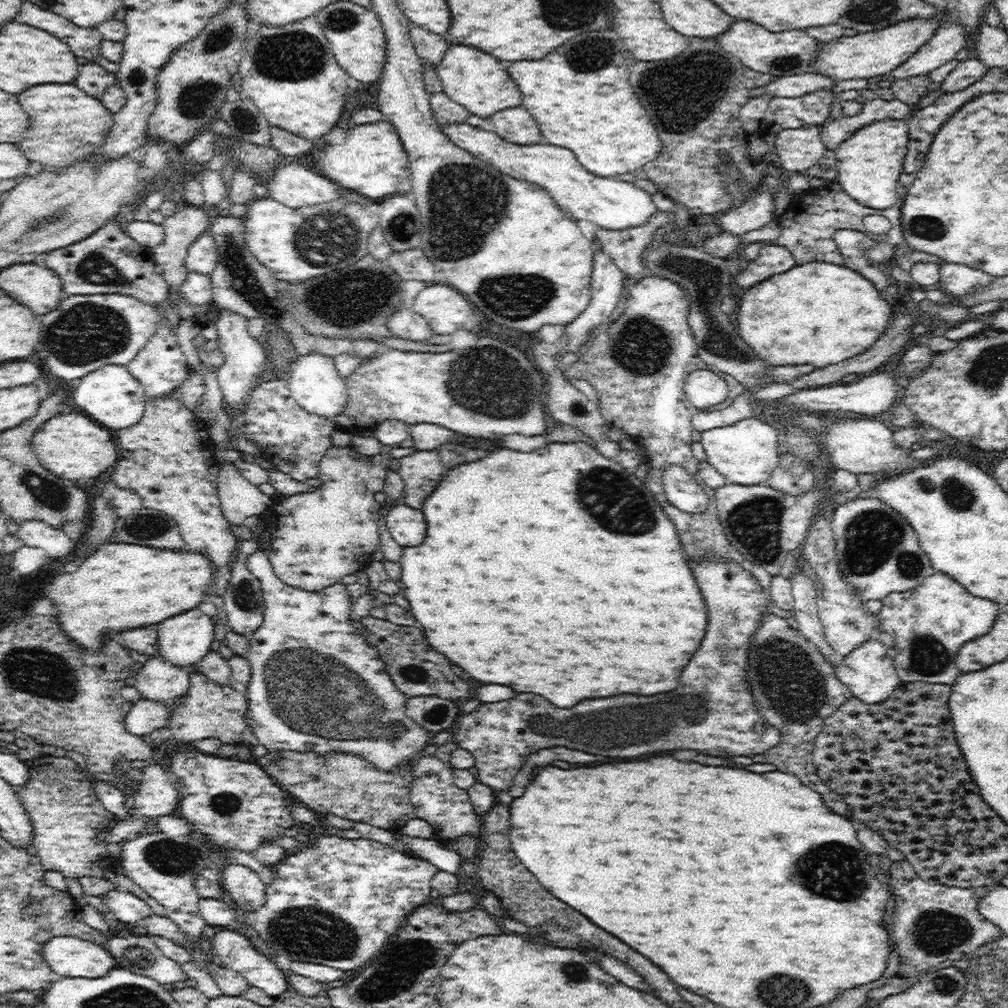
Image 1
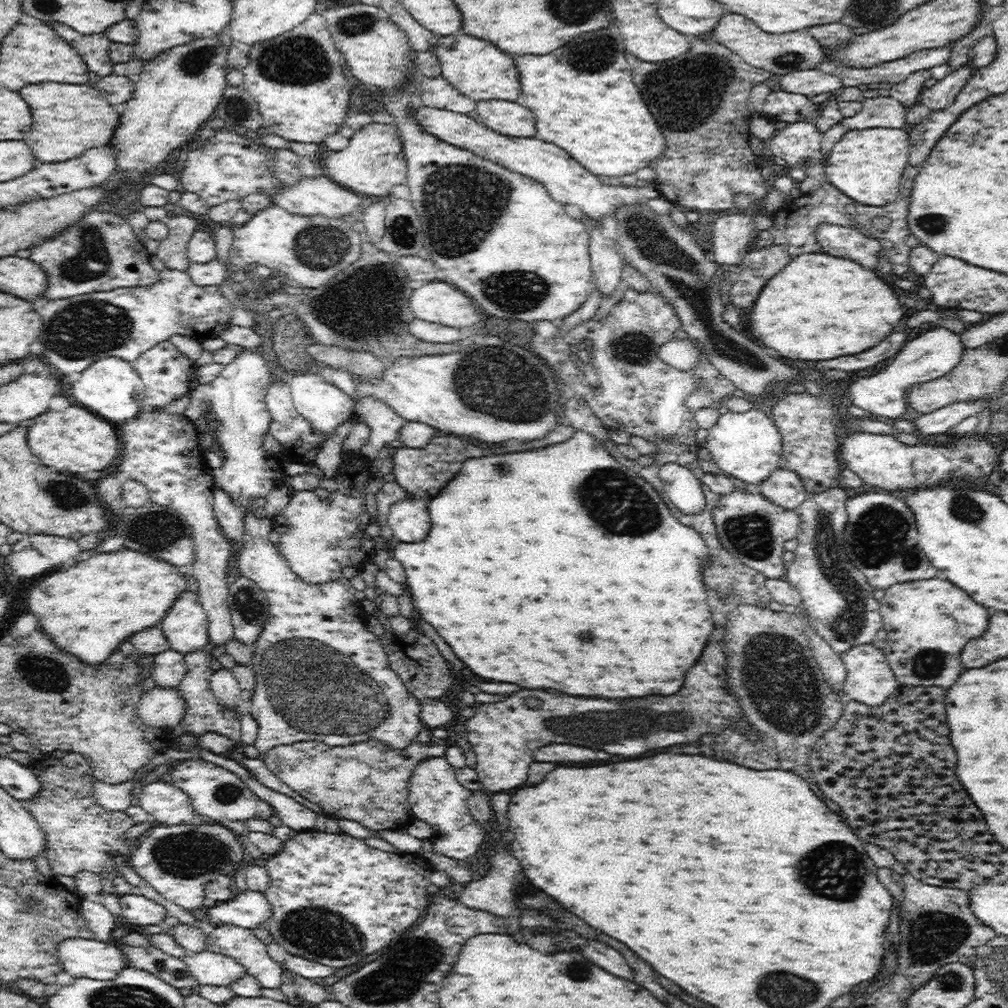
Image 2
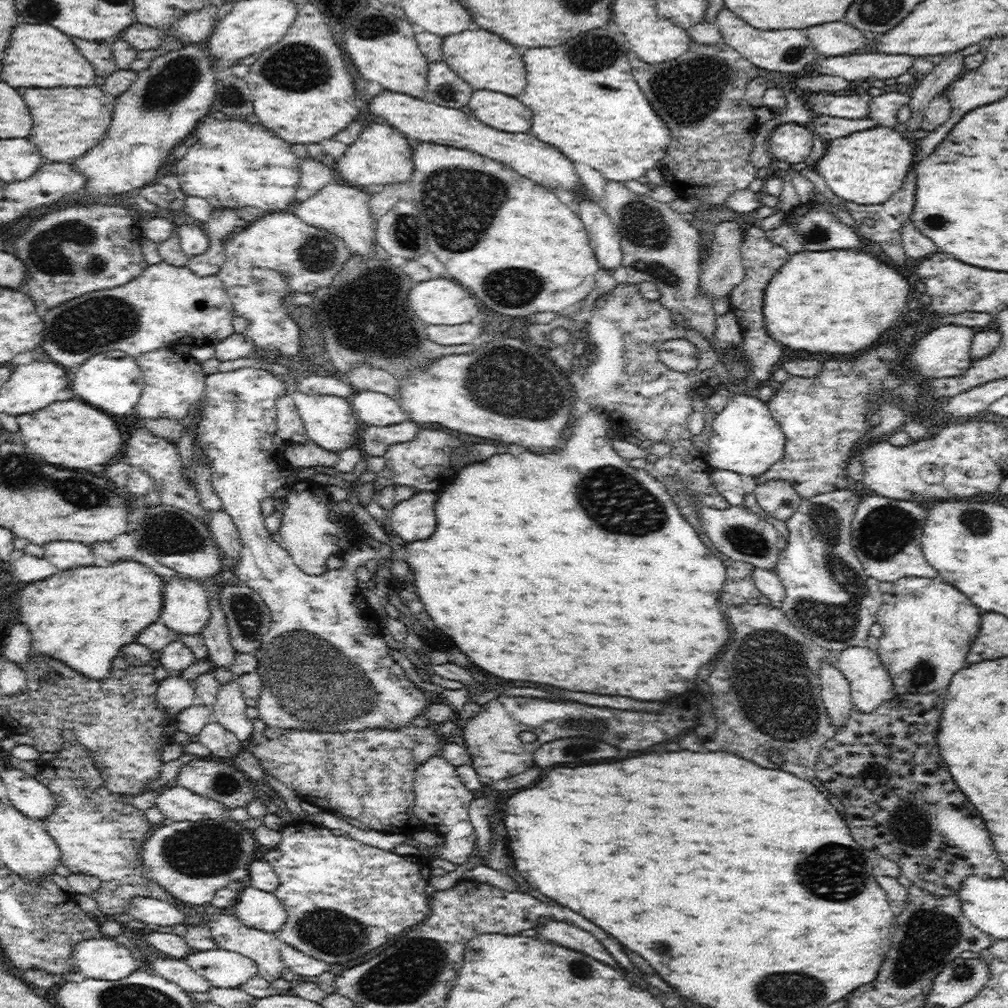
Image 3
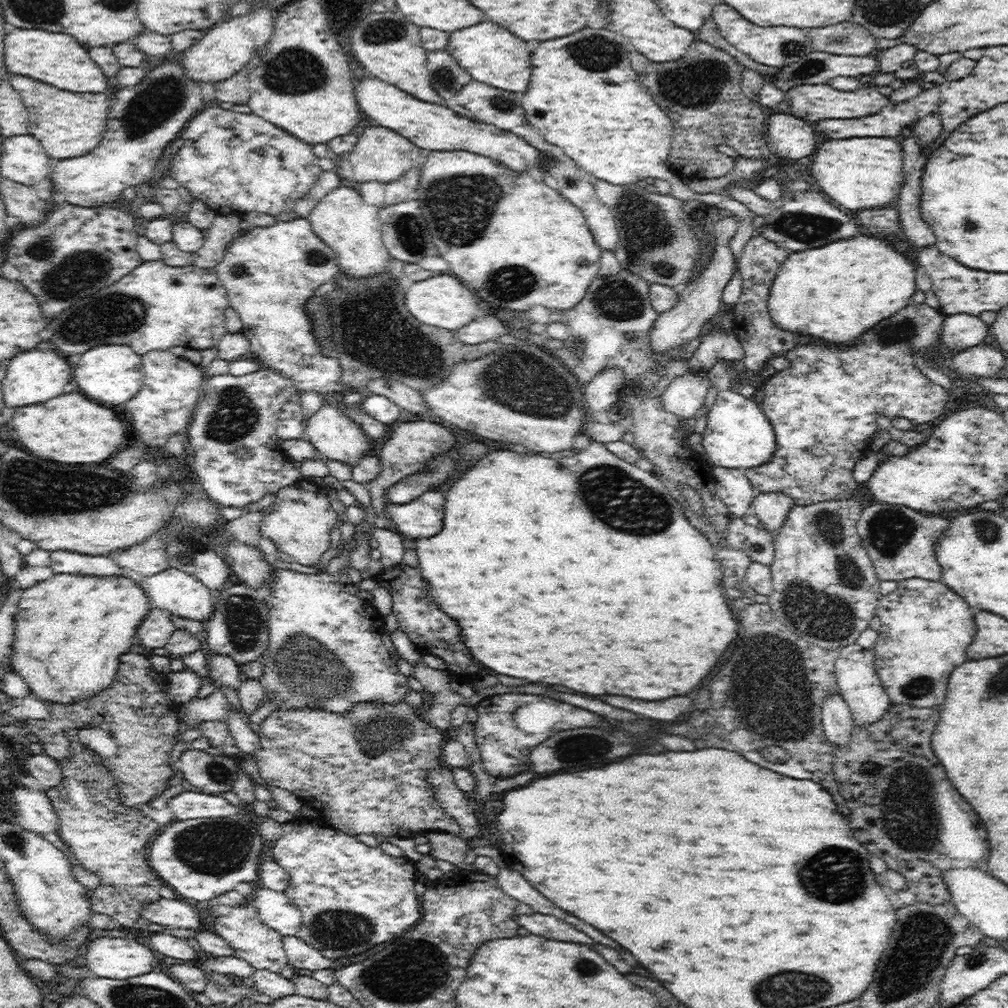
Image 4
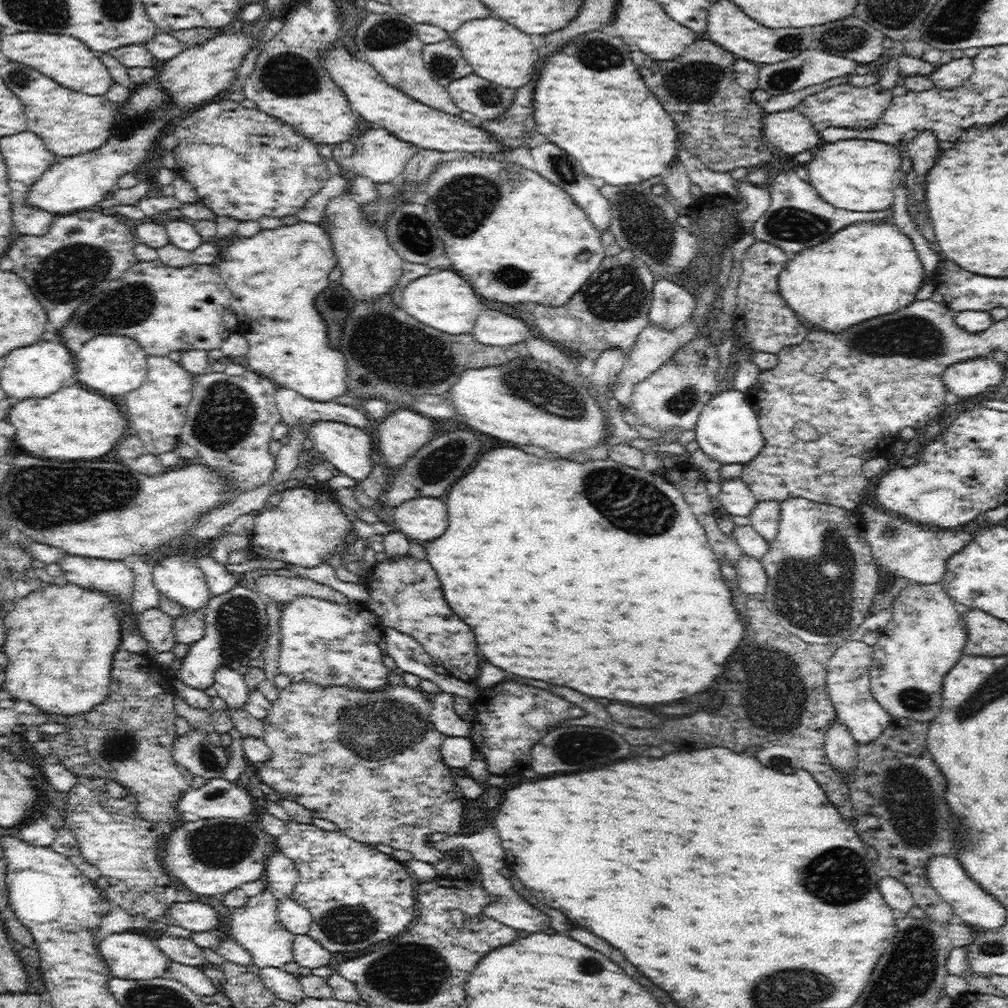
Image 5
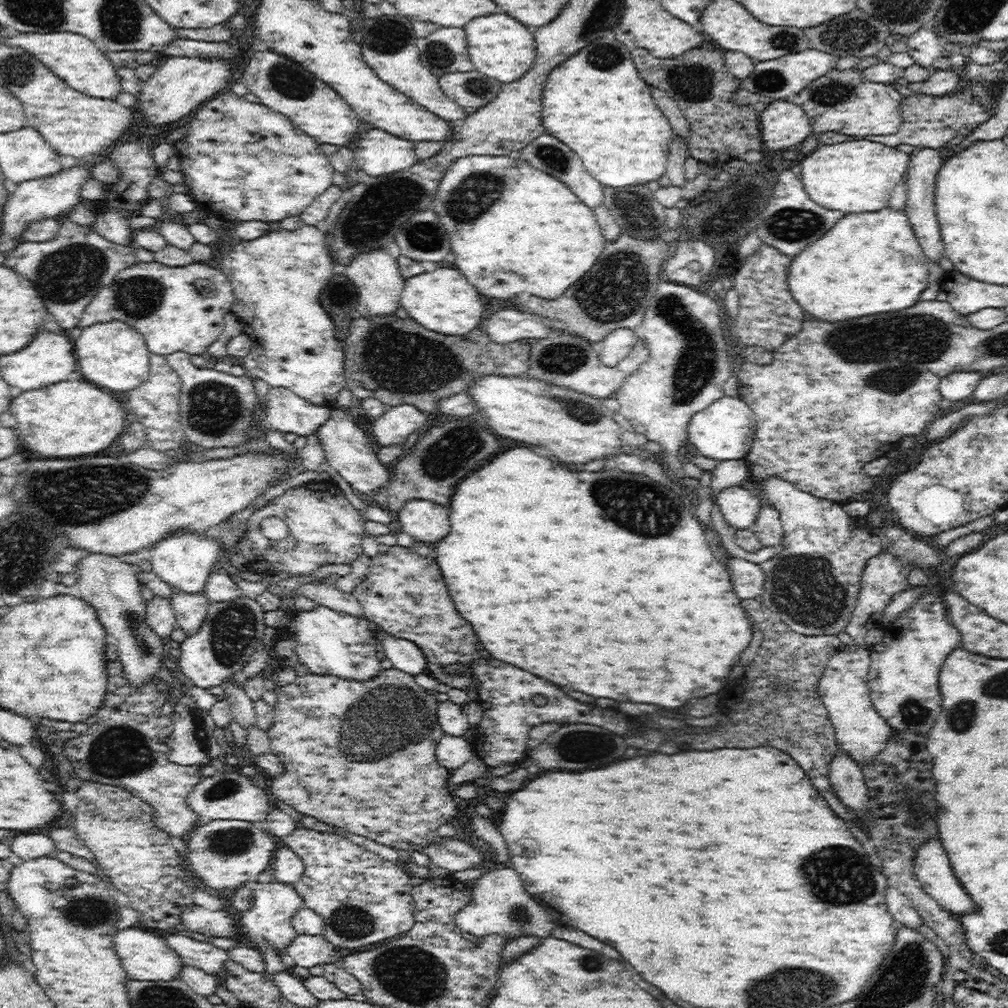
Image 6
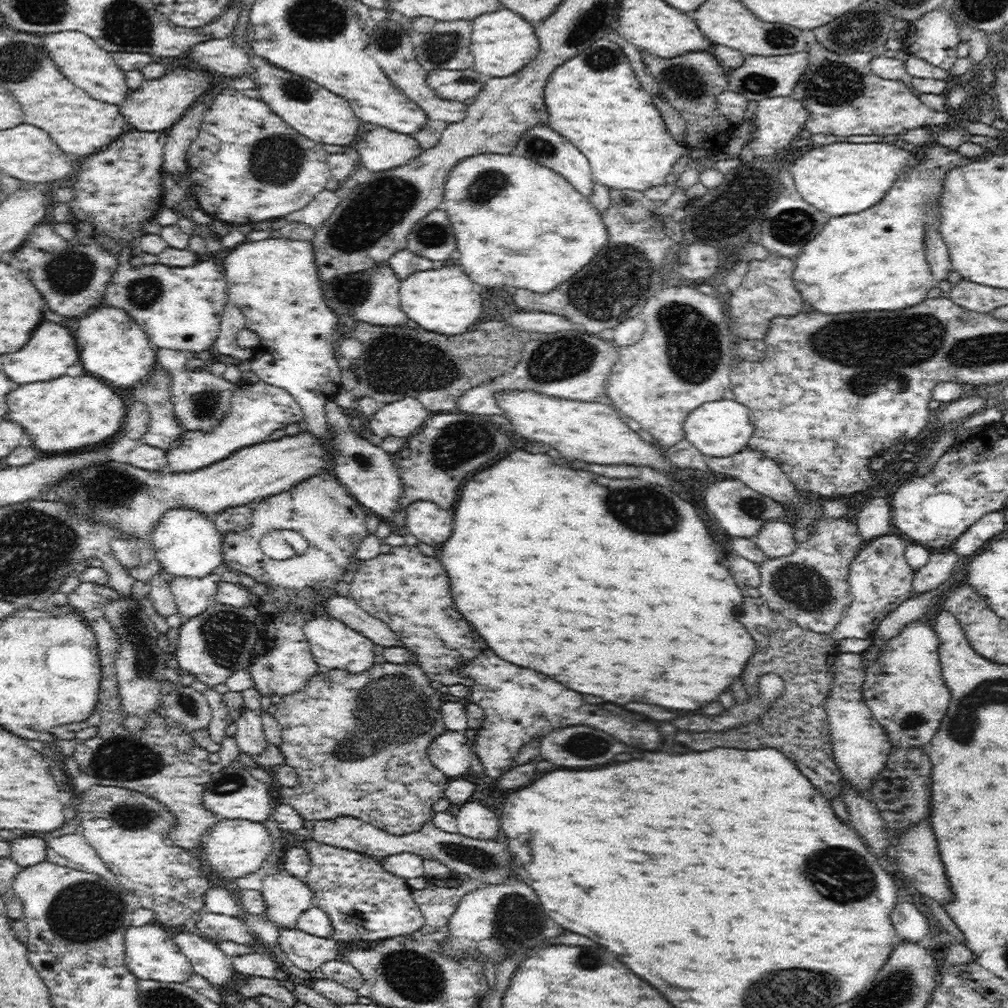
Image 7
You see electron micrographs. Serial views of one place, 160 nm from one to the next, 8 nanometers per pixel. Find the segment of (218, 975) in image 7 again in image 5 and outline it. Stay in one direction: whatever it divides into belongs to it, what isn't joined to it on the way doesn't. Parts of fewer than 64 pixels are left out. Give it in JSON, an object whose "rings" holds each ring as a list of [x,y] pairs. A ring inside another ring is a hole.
{"rings":[[[162,936],[158,940],[154,938],[154,941],[170,961],[201,968],[210,965],[202,949],[192,941],[190,936],[186,938]]]}

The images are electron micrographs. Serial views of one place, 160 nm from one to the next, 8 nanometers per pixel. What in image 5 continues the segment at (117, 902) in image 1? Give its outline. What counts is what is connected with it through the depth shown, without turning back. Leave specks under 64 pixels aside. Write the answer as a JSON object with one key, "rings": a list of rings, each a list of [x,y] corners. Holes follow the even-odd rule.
{"rings":[[[176,901],[163,921],[166,925],[175,924],[191,932],[216,933],[219,917],[218,912],[211,905],[198,901],[185,903]]]}

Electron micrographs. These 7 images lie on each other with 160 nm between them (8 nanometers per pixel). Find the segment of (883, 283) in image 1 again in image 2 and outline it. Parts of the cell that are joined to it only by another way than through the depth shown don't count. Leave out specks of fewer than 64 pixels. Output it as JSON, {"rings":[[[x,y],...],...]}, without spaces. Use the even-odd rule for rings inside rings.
{"rings":[[[818,224],[816,239],[822,245],[824,253],[832,256],[855,260],[874,272],[879,272],[878,250],[882,250],[878,238],[856,226],[840,226],[838,224]]]}

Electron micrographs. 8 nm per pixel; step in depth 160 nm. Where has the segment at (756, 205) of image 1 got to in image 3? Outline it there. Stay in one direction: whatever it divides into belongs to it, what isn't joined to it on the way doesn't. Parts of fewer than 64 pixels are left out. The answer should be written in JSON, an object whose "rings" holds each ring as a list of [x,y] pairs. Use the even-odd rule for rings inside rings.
{"rings":[[[734,219],[716,225],[710,254],[702,264],[700,291],[712,297],[712,304],[744,280],[741,246],[746,226]]]}

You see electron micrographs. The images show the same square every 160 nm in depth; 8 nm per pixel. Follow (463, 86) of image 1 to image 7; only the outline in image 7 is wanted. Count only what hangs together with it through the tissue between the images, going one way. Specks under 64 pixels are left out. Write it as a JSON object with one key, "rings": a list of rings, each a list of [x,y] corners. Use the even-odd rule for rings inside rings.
{"rings":[[[508,8],[486,12],[473,20],[470,48],[474,59],[474,70],[498,78],[518,72],[540,50],[538,38],[530,22]]]}

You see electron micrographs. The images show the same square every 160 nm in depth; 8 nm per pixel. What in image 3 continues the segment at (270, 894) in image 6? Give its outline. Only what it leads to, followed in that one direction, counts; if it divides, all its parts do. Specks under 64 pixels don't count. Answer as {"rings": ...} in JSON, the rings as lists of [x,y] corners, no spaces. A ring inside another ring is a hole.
{"rings":[[[232,910],[225,914],[217,915],[209,925],[218,949],[239,952],[251,958],[256,963],[257,974],[270,983],[281,977],[281,972],[285,964],[281,957],[282,942],[276,933],[246,926],[241,920],[237,919],[237,916]]]}

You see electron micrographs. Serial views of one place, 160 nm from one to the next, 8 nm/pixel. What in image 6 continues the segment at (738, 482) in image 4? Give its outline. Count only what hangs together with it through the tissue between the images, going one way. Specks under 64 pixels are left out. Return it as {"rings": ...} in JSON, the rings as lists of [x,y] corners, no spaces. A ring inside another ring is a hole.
{"rings":[[[748,484],[726,488],[711,496],[711,500],[718,504],[724,520],[737,530],[748,529],[755,523],[762,508],[759,495]]]}

